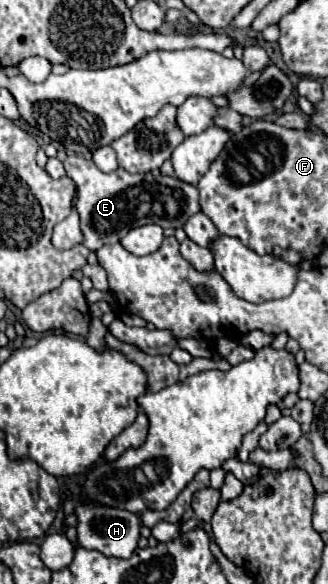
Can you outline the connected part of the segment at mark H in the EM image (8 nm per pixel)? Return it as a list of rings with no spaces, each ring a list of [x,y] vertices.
[[[76,505],[76,515],[78,515],[76,545],[86,549],[96,549],[96,551],[102,551],[104,555],[120,557],[120,559],[128,559],[138,547],[140,519],[136,515],[130,515],[130,511],[118,511],[112,507],[78,507]]]

